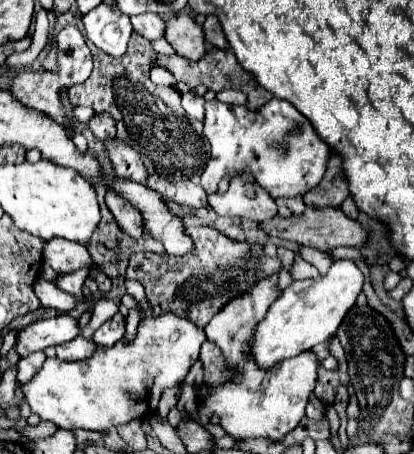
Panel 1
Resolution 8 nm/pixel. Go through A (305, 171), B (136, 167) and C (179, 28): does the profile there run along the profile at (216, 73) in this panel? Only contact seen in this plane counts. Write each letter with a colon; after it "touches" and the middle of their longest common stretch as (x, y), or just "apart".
A: touches (259, 107)
B: apart
C: touches (190, 58)

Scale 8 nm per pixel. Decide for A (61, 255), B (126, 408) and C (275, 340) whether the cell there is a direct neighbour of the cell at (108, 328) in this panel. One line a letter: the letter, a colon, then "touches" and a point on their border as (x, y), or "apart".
A: apart
B: touches (110, 346)
C: apart

